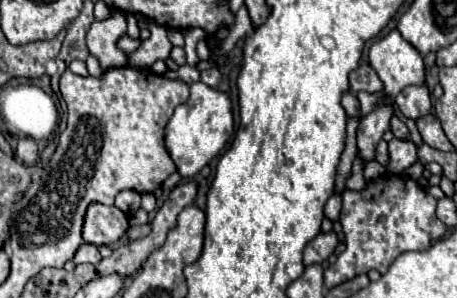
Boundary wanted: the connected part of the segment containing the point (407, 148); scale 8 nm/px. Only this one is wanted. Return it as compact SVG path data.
M393 139L389 143L389 163L387 163L385 169L389 173L395 173L395 171L401 173L409 165L413 165L415 159L417 159L417 147L415 147L415 143Z

